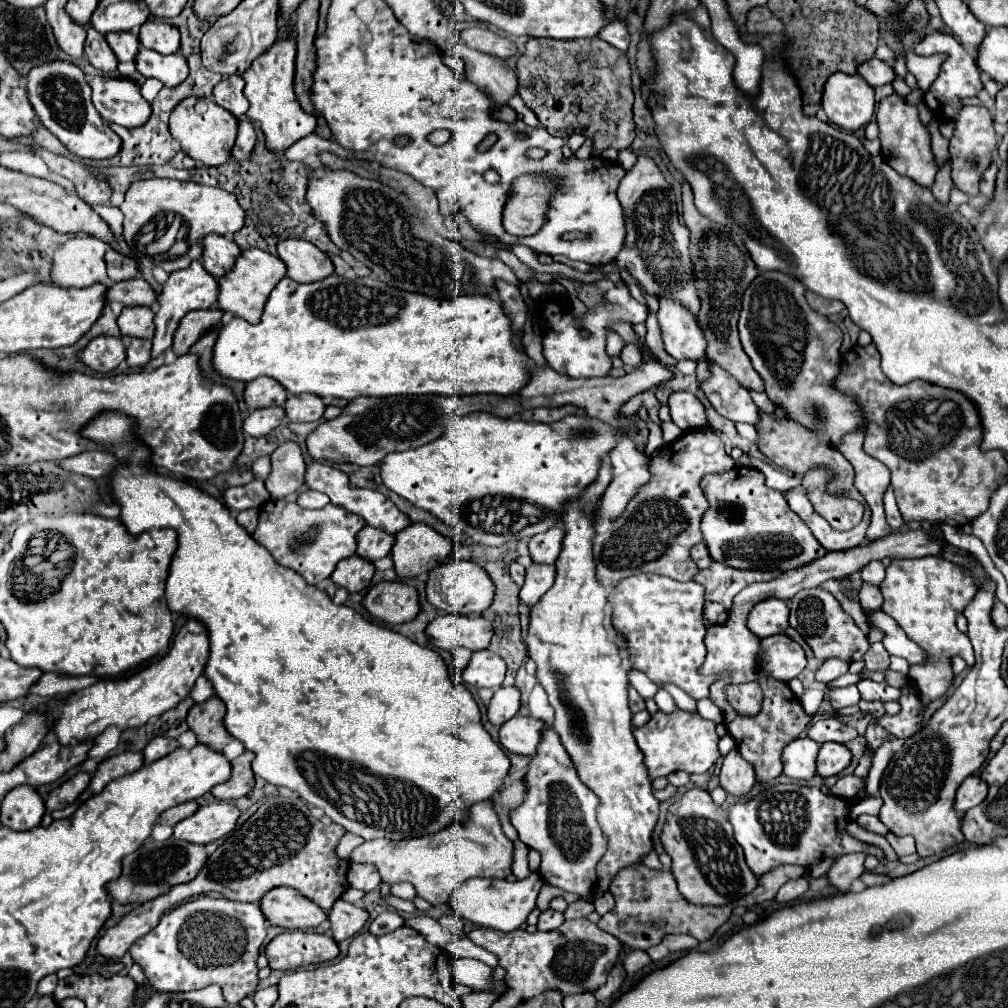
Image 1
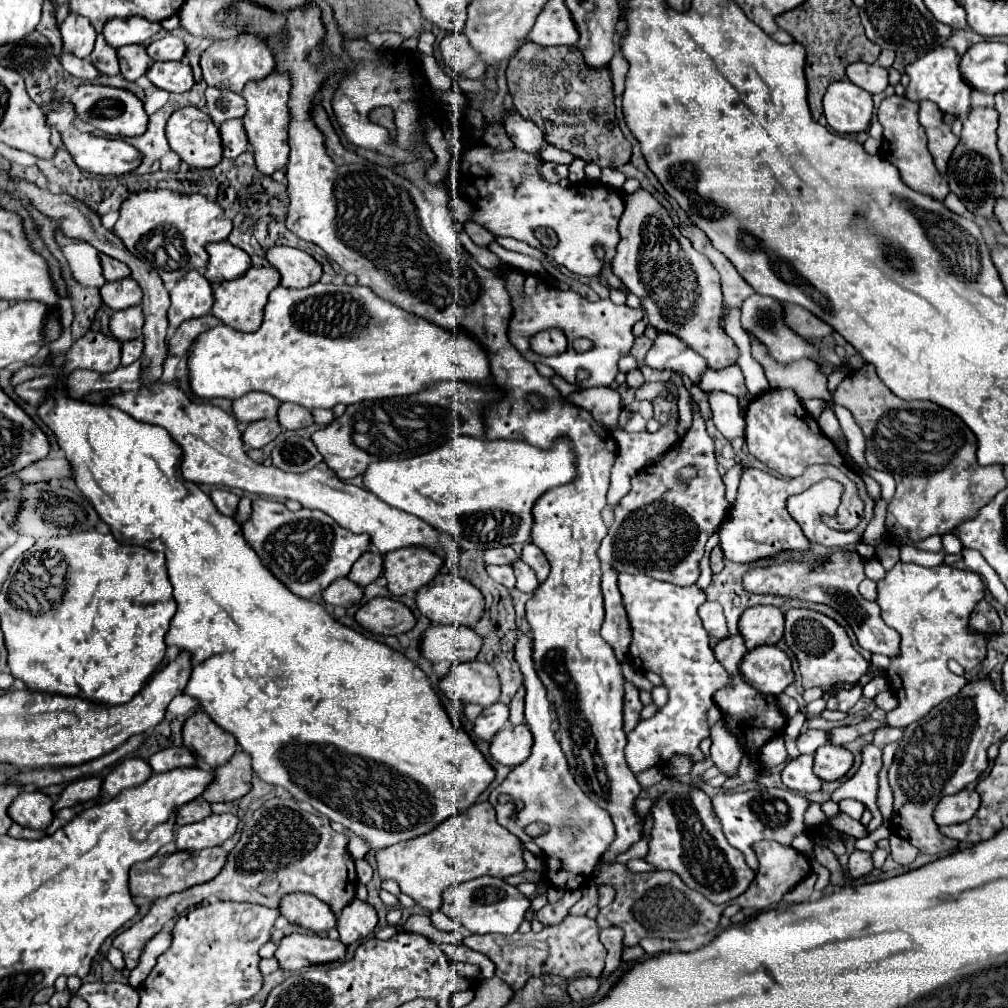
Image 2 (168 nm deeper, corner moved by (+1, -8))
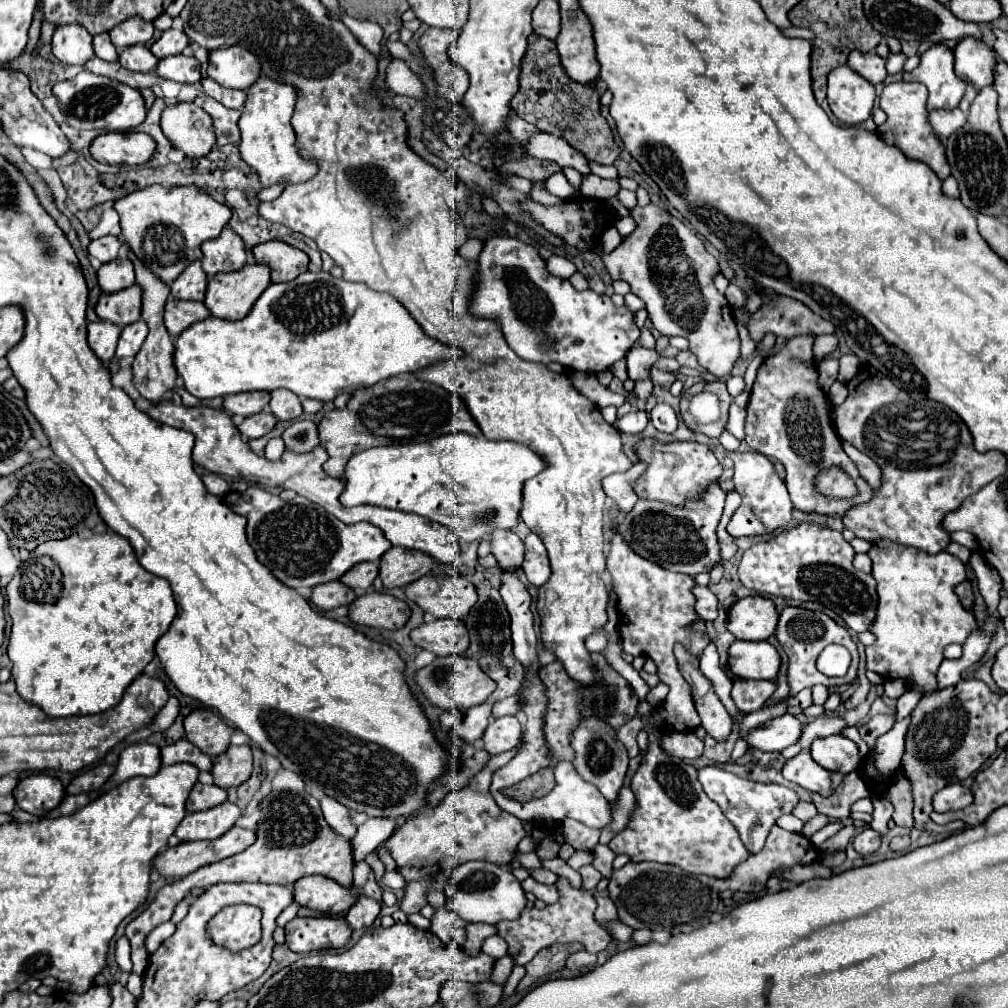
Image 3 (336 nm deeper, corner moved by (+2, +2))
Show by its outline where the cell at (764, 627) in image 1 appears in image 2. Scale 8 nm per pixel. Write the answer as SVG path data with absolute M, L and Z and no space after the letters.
M752 606L740 616L738 630L748 650L762 644L776 644L784 636L784 614L776 606Z

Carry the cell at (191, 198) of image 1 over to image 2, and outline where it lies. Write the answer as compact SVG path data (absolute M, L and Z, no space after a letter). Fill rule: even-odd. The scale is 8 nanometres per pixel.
M144 190L144 192L136 192L136 194L130 194L122 206L120 206L120 218L114 226L114 232L116 236L124 242L124 246L134 254L138 256L138 260L142 260L144 264L150 264L152 268L156 268L156 272L162 276L164 282L176 282L180 280L186 272L190 270L200 270L206 266L206 250L204 246L208 242L222 242L228 238L228 234L232 232L232 218L226 216L224 208L202 196L202 194L178 194L178 192L172 192L172 190ZM166 244L174 244L174 258L166 256Z

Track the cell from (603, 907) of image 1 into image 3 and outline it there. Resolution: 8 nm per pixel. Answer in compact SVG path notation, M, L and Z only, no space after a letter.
M597 844L593 850L591 850L591 854L593 854L593 864L597 864L599 866L599 872L603 874L603 876L611 876L611 872L613 872L613 858L615 858L615 854L605 846L605 844Z

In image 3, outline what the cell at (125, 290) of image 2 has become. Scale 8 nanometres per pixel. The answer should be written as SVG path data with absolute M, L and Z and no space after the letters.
M127 252L119 254L119 258L113 262L105 262L97 270L97 282L105 294L111 294L111 292L117 292L117 290L123 290L123 288L135 284L133 264L127 258Z

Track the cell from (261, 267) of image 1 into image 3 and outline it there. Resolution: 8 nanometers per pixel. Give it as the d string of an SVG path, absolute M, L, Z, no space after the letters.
M263 264L243 266L227 274L221 272L209 278L203 304L215 318L241 320L269 284L269 268Z

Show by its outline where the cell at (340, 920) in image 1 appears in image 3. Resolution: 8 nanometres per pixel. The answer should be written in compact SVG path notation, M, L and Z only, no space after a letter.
M359 896L357 904L345 914L345 920L349 922L349 926L353 930L359 930L359 928L369 928L373 924L373 920L379 916L379 902L373 900L373 898L367 898L367 896Z

